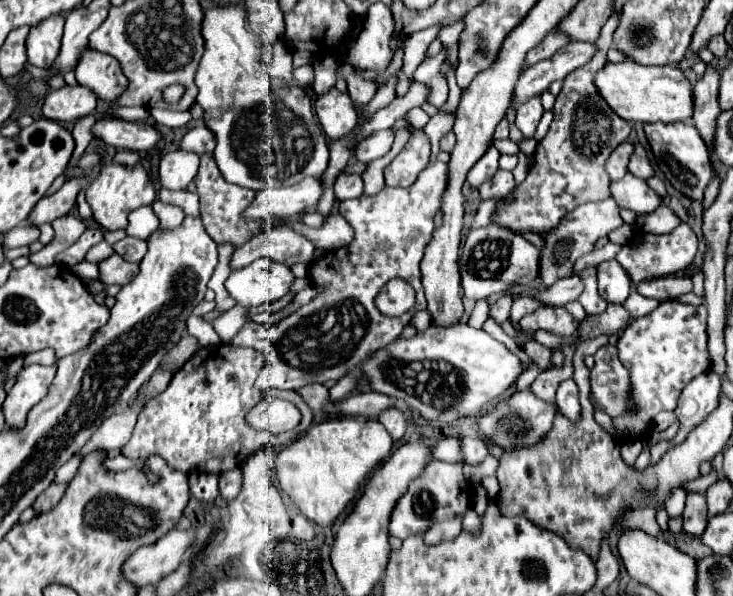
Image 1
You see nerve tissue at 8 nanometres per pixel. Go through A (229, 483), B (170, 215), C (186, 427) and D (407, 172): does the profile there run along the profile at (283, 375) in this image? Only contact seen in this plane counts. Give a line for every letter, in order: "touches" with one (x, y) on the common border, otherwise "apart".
A: apart
B: apart
C: touches (263, 365)
D: touches (414, 182)

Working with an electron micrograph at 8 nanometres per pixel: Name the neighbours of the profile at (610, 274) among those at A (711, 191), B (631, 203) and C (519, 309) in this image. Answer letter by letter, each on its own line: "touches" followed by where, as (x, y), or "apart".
A: apart
B: apart
C: apart

